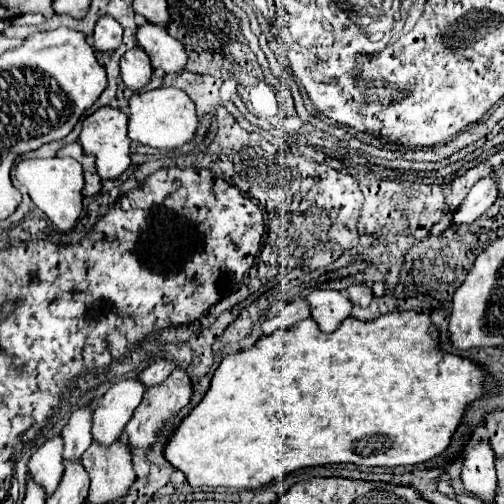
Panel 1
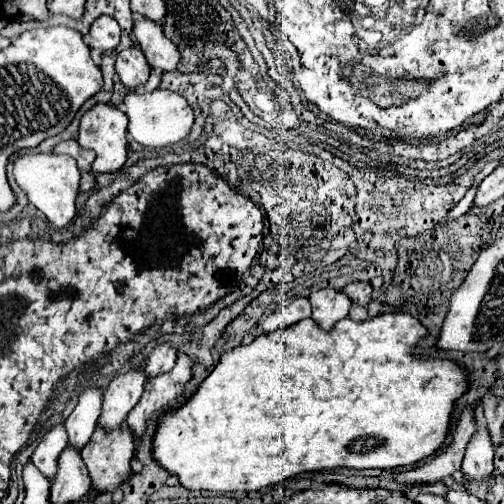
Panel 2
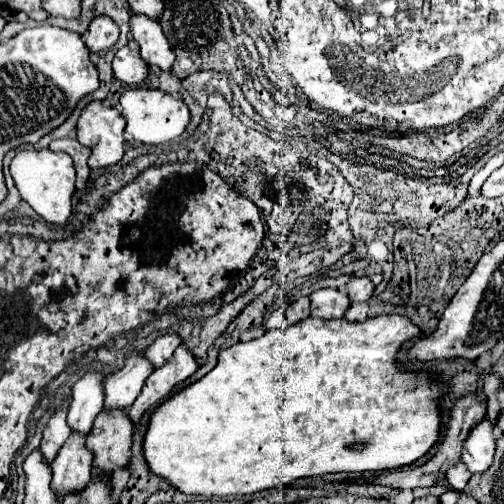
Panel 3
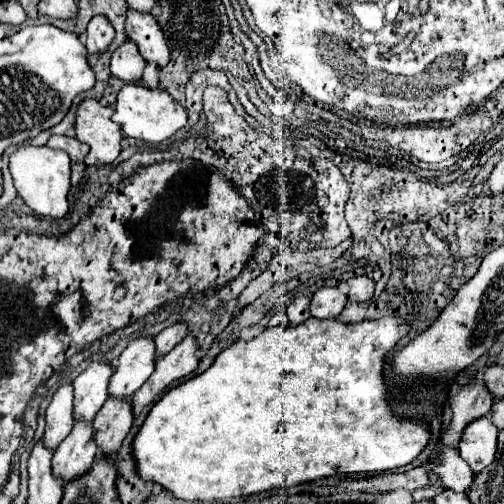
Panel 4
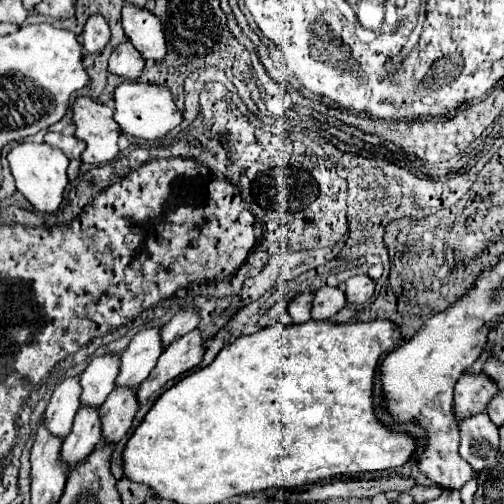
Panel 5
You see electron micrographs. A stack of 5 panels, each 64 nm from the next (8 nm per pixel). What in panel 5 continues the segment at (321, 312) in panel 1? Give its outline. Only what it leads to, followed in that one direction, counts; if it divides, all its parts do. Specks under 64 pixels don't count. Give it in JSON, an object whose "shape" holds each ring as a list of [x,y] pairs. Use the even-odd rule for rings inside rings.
{"shape":[[[322,286],[316,292],[314,304],[312,304],[312,318],[314,320],[330,320],[344,306],[346,306],[346,296],[340,288]]]}

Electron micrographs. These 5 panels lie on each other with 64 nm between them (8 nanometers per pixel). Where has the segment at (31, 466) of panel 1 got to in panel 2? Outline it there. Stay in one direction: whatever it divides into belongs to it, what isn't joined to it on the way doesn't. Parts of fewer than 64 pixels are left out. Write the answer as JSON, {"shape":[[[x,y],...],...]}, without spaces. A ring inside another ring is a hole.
{"shape":[[[56,424],[52,426],[40,440],[38,448],[32,454],[32,462],[34,466],[48,476],[50,480],[56,474],[56,464],[58,464],[58,456],[60,452],[66,448],[68,444],[68,434],[64,432],[64,424]]]}

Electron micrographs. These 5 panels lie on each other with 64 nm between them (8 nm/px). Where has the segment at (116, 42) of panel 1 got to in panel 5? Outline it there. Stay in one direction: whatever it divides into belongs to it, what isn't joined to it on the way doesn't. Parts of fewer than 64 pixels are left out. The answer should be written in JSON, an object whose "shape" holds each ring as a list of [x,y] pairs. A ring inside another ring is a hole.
{"shape":[[[92,14],[88,18],[88,22],[84,24],[84,32],[82,32],[82,38],[84,38],[84,48],[90,52],[90,54],[98,54],[104,50],[104,46],[108,44],[110,40],[110,28],[104,20],[104,16],[98,16],[98,14]]]}

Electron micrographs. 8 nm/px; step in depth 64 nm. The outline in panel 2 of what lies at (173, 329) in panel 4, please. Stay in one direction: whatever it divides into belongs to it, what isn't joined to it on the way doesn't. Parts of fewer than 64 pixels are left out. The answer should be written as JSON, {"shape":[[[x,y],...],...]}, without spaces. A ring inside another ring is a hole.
{"shape":[[[170,342],[158,344],[158,346],[152,350],[150,358],[146,360],[146,374],[148,374],[148,378],[154,378],[154,376],[158,376],[158,374],[162,374],[162,372],[172,370],[172,366],[174,366],[174,362],[176,362],[176,352],[178,352],[178,350],[176,350]]]}

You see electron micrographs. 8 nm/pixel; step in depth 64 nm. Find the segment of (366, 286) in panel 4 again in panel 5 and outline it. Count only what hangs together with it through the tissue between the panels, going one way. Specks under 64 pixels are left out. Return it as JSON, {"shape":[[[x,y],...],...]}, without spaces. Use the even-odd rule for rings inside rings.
{"shape":[[[368,274],[352,276],[346,280],[346,300],[352,304],[364,304],[374,294],[374,280]]]}

